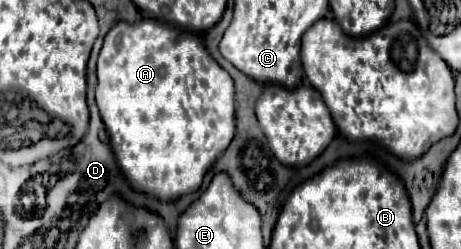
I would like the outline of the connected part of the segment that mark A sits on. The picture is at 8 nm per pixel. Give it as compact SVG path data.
M142 19L138 23L126 23L120 21L112 27L112 31L108 31L108 35L104 37L104 45L100 51L100 57L97 60L97 86L96 86L96 104L100 109L102 121L106 125L106 131L110 135L110 145L112 151L118 159L118 165L122 169L122 173L126 175L126 179L130 181L130 185L136 191L142 193L150 193L156 195L160 201L174 201L180 195L186 193L194 193L200 189L204 173L210 169L210 165L216 161L216 157L230 145L232 137L234 137L234 83L230 79L230 75L212 59L212 55L208 55L202 39L186 29L170 29L166 23L156 21L156 19Z

